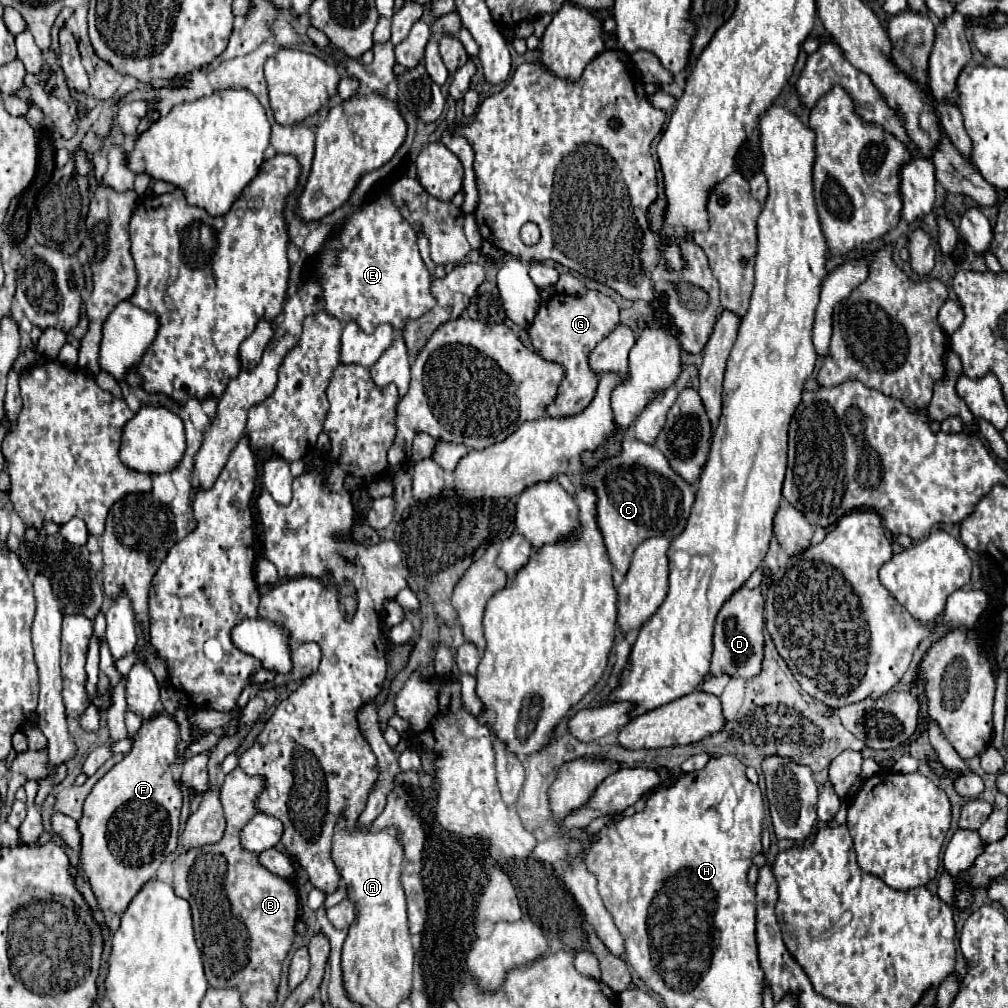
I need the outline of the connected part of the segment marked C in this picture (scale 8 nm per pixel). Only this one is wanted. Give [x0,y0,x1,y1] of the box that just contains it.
[583,436,695,574]

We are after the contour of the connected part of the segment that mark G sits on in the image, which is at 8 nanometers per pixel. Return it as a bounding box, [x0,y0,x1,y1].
[527,290,619,418]

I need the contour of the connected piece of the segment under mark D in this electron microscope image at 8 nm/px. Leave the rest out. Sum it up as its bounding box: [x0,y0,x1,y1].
[709,586,765,678]

